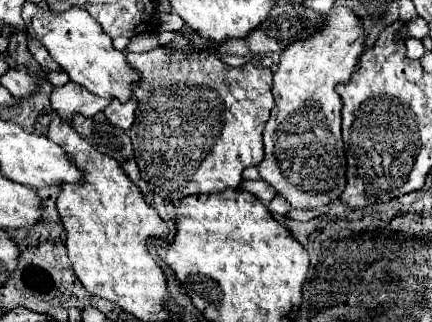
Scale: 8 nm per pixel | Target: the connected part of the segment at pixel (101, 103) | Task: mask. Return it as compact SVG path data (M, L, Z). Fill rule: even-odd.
M68 82L58 86L50 94L50 110L64 120L70 120L74 114L80 116L94 116L96 112L104 110L110 104L110 98L94 98L86 88L78 86L76 82Z

